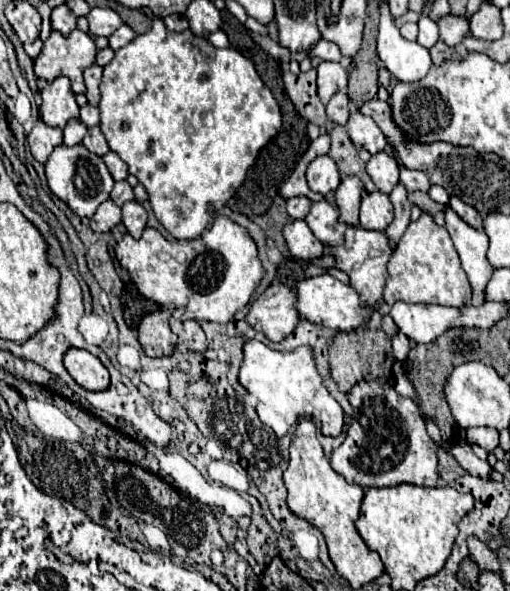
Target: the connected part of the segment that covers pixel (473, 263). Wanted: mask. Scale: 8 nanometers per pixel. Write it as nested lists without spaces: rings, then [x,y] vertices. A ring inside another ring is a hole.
[[[443,205],[445,227],[455,243],[455,249],[461,257],[461,265],[467,273],[473,287],[473,305],[481,307],[485,303],[485,285],[493,273],[493,267],[485,259],[487,253],[487,235],[469,227],[449,205]]]

